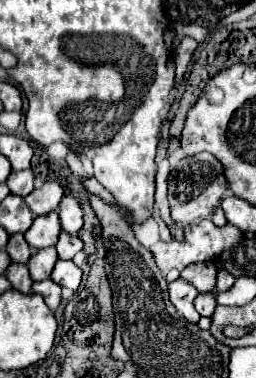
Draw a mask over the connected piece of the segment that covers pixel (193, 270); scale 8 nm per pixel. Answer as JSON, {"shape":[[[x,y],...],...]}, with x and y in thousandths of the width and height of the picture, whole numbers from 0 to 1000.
{"shape":[[[832,693],[762,696],[707,720],[707,735],[770,757],[777,772],[832,772],[848,746],[848,709]]]}

